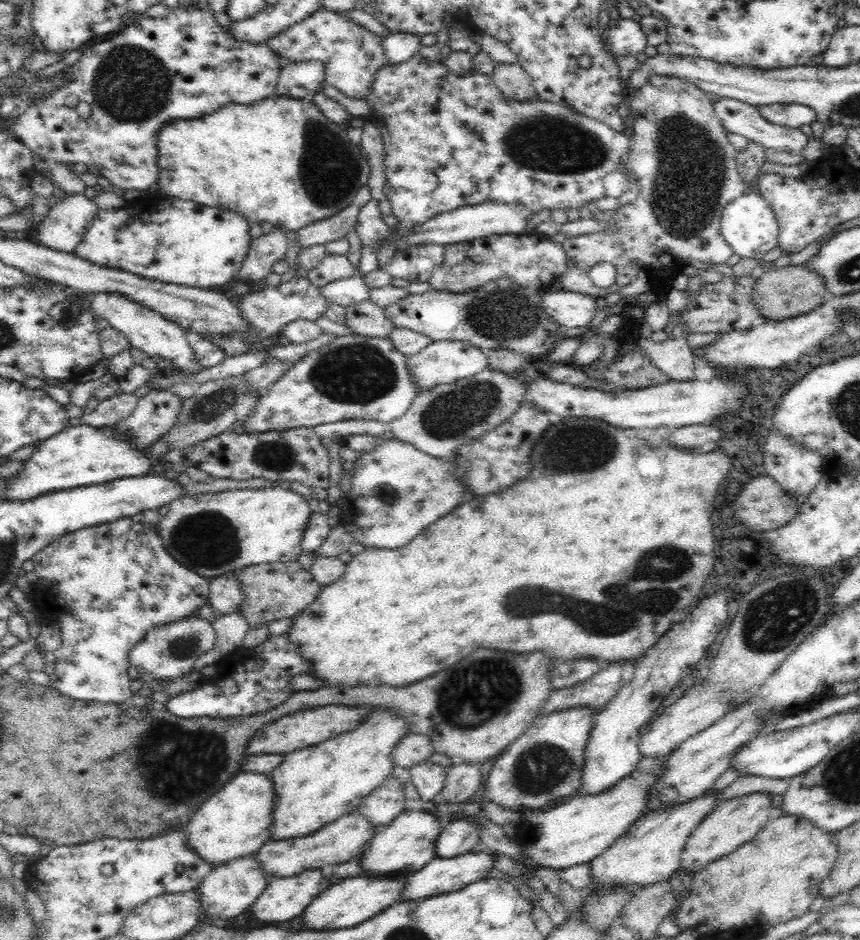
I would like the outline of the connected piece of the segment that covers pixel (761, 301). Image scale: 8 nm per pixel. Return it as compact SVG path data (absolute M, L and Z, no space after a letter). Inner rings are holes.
M786 265L770 267L761 271L757 276L751 297L756 308L760 309L762 320L782 320L804 314L817 307L824 300L828 285L820 273L802 265Z

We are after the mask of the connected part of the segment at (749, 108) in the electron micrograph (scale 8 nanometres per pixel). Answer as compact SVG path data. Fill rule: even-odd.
M718 98L712 102L718 120L727 132L742 134L764 148L797 153L806 146L807 136L799 128L780 126L766 119L758 107L734 99Z

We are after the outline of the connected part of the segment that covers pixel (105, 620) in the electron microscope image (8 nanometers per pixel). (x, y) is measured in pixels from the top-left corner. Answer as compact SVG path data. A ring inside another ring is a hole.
M131 517L119 518L112 522L103 522L102 524L87 526L86 528L80 528L80 530L64 534L64 536L60 536L56 541L50 542L48 546L44 546L44 549L40 550L40 552L36 552L36 555L32 555L31 560L33 562L34 574L36 574L36 581L32 585L30 596L36 608L36 614L40 617L40 622L43 625L53 624L57 626L61 638L61 645L58 647L58 650L55 650L43 671L52 679L53 689L76 700L94 701L106 704L130 703L131 697L133 696L130 686L132 680L126 673L126 669L129 667L127 656L130 647L135 645L141 638L144 638L144 634L147 633L147 630L170 621L178 620L179 618L184 618L187 614L198 610L202 604L209 600L207 594L210 578L204 578L197 572L188 570L188 567L182 566L180 562L176 561L176 559L167 552L154 526L147 526L143 521L134 521Z

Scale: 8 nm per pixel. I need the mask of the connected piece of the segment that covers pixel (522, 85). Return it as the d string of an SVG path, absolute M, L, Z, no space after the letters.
M498 62L490 75L502 94L512 100L526 100L538 97L533 80L520 66Z

